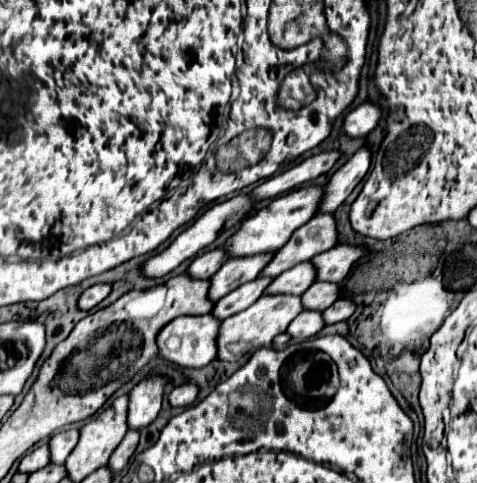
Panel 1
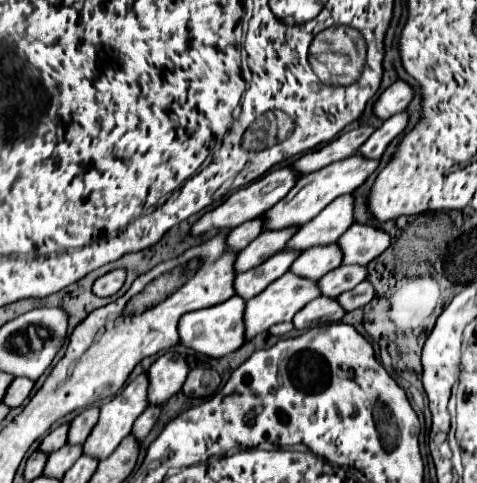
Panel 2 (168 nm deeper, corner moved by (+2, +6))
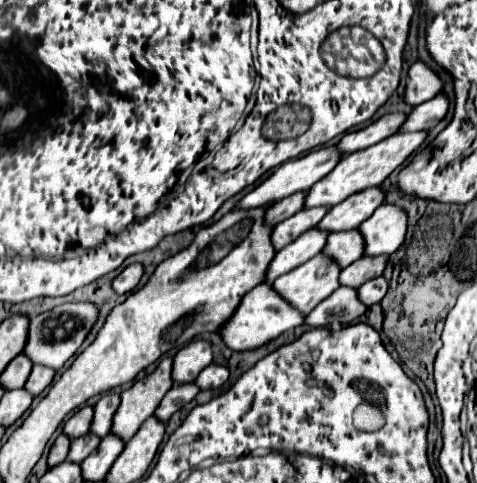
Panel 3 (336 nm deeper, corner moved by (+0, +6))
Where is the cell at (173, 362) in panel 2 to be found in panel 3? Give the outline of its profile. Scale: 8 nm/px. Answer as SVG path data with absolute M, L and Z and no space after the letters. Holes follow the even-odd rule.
M193 340L175 354L173 380L177 384L195 382L199 372L213 362L213 346L207 340Z

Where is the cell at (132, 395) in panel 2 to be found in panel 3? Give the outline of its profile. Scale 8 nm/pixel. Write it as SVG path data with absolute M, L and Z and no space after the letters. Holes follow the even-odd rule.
M165 356L153 374L137 380L131 388L121 392L121 406L113 418L113 434L121 436L121 440L129 440L135 436L139 426L153 416L163 396L171 390L173 378L173 356Z

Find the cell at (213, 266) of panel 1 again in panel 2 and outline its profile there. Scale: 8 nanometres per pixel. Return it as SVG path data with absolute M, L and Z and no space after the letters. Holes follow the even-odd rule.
M255 218L255 220L249 220L237 228L233 228L229 234L227 234L227 240L225 240L225 246L227 250L233 250L233 252L239 252L243 250L251 240L255 240L263 230L263 220L261 218Z

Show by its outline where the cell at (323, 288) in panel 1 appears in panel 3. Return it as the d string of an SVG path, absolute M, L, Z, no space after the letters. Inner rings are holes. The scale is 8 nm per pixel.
M363 256L363 258L355 260L351 266L343 268L339 282L341 282L341 286L359 288L361 284L381 276L387 262L389 262L389 256Z

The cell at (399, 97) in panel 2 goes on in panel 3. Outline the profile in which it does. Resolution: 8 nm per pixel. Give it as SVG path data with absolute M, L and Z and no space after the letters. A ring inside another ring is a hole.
M415 62L409 68L409 74L411 74L411 80L405 90L405 100L411 106L423 104L443 90L445 80L437 72L433 72L425 62Z

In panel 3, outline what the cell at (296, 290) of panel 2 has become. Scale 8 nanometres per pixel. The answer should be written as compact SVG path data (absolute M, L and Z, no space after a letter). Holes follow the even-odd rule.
M323 252L297 266L273 282L273 288L303 314L309 314L319 302L331 296L339 284L341 266Z

